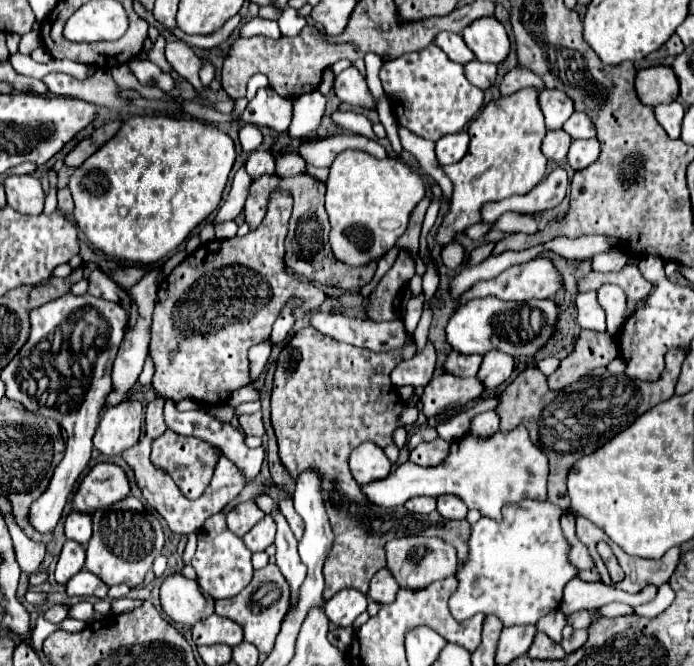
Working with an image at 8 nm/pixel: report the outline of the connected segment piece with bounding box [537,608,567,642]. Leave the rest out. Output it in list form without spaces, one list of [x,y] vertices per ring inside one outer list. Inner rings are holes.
[[[557,608],[557,610],[551,610],[545,618],[541,618],[541,622],[537,622],[537,628],[541,632],[545,632],[551,640],[561,642],[561,630],[563,630],[565,624],[567,624],[565,614],[563,614],[561,608]]]

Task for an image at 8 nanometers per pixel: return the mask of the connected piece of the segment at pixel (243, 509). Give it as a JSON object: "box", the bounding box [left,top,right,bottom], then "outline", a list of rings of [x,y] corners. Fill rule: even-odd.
{"box":[227,500,265,538],"outline":[[[253,500],[237,504],[231,512],[227,512],[227,528],[237,534],[239,538],[243,538],[265,514],[257,508],[257,504]]]}

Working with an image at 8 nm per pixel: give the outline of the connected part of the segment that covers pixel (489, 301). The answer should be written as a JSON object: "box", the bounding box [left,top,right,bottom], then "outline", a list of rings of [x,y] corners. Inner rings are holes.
{"box":[445,296,561,358],"outline":[[[485,296],[485,298],[469,300],[465,306],[459,306],[455,310],[455,314],[449,318],[445,332],[447,332],[447,342],[451,344],[451,348],[459,350],[463,354],[481,354],[483,356],[491,350],[499,350],[499,352],[505,352],[513,358],[535,356],[549,342],[549,338],[553,338],[559,316],[561,316],[561,306],[553,300],[505,302],[505,300],[499,300],[493,296]],[[525,308],[539,308],[543,314],[543,320],[545,320],[541,332],[529,342],[525,342],[525,336],[523,336],[523,322],[525,320],[521,318],[521,314]]]}

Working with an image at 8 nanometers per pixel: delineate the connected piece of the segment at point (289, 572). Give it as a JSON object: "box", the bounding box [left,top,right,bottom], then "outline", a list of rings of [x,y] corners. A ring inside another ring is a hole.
{"box":[273,514,305,610],"outline":[[[281,514],[273,516],[277,522],[277,536],[275,536],[275,558],[277,558],[277,566],[281,570],[281,574],[285,576],[289,588],[291,588],[291,604],[289,610],[293,610],[293,606],[297,606],[297,590],[301,588],[301,582],[305,580],[305,564],[301,562],[299,554],[297,554],[297,540],[287,524],[287,520]]]}

